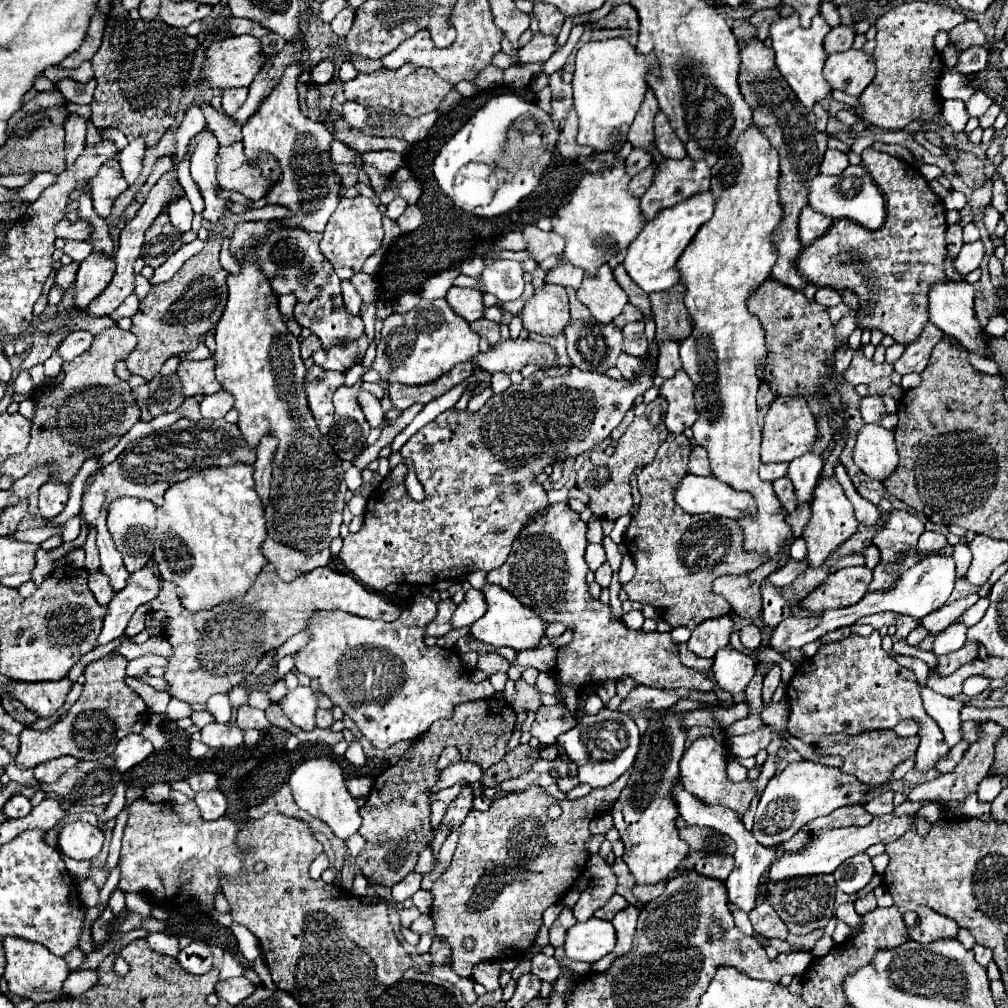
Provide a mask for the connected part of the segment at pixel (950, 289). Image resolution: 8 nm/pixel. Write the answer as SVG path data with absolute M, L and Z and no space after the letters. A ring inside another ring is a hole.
M948 280L944 284L934 284L930 292L930 322L942 328L948 336L956 338L970 352L990 358L988 336L986 336L986 330L980 326L976 318L976 310L974 310L974 286L972 284L954 282L954 280Z

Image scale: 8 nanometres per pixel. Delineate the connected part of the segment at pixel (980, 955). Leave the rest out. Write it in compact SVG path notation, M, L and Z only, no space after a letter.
M976 944L974 946L974 954L976 954L976 962L980 964L980 966L988 966L990 964L990 960L992 960L992 950L990 948L984 948L984 946L980 946L980 944Z

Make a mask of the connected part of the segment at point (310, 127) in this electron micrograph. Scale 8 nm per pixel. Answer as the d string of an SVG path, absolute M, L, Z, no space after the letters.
M292 64L292 68L284 72L280 84L272 90L272 96L264 100L260 112L256 112L256 116L252 116L252 120L242 126L242 142L244 152L252 164L262 152L272 154L280 164L280 178L268 188L264 196L266 204L280 204L292 212L288 218L282 218L278 222L282 226L296 226L308 232L324 232L328 218L342 198L342 178L334 172L330 160L332 134L322 122L304 116L298 106L298 76L300 66Z

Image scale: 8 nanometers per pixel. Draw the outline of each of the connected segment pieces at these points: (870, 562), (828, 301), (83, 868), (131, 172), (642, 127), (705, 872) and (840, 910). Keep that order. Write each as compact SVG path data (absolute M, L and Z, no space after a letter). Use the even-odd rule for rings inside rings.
M874 544L872 546L866 546L862 552L854 552L854 554L864 556L864 566L868 566L870 570L880 562L880 550Z
M818 288L818 292L816 292L814 300L816 300L818 304L822 304L822 306L830 308L830 306L840 304L840 302L842 302L842 296L840 296L840 292L838 292L838 290L834 290L834 288Z
M60 850L61 858L64 856L64 863L68 873L74 878L75 881L80 882L88 877L92 862L90 860L77 861L66 856Z
M136 138L136 140L132 140L122 152L118 152L118 162L120 162L120 166L122 166L122 172L124 172L124 178L126 178L128 184L134 184L136 176L142 172L144 150L146 150L144 140Z
M648 90L648 96L644 98L644 104L640 106L640 112L628 132L628 142L634 148L650 150L654 146L654 116L656 116L656 112L658 112L658 100L654 98L654 92Z
M708 856L708 858L700 858L694 866L694 870L706 878L714 878L724 882L728 878L728 874L734 868L734 858L732 856Z
M848 902L848 904L840 904L840 906L836 908L836 918L842 920L842 922L846 922L846 924L850 926L850 930L856 930L856 928L860 926L860 916L856 914L852 902Z

